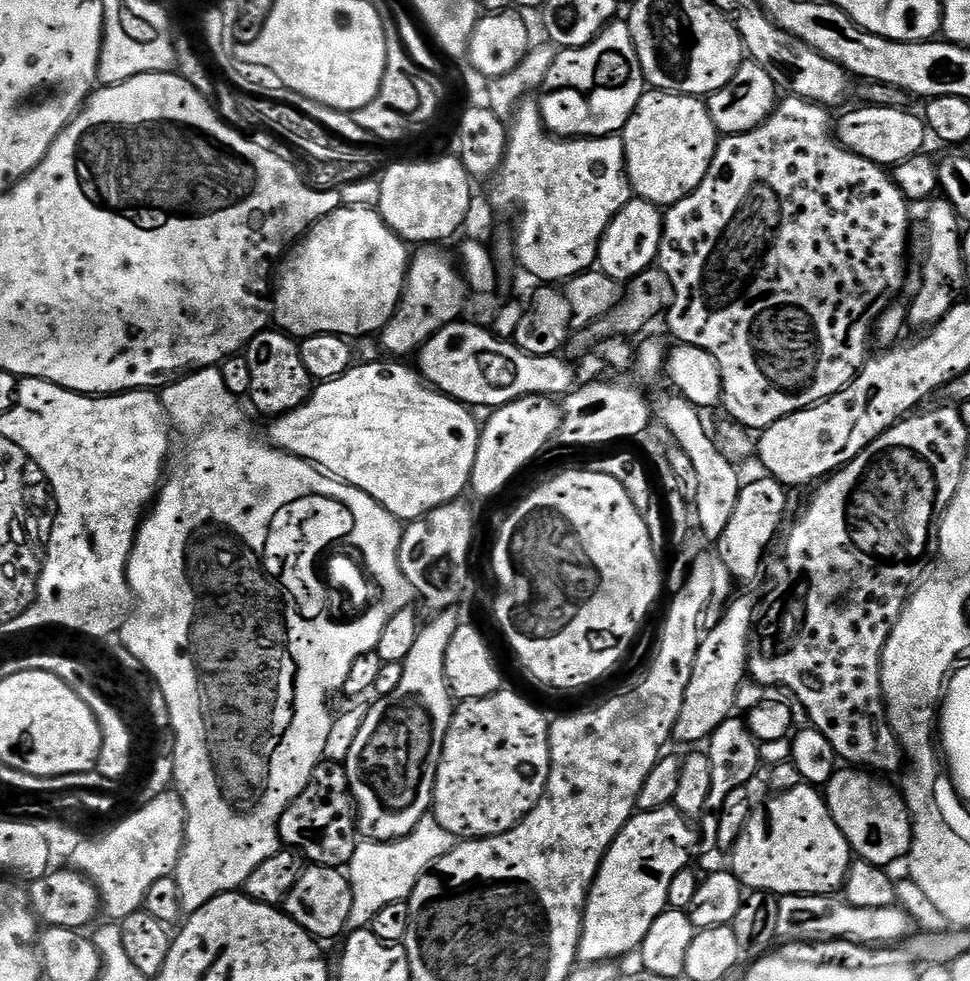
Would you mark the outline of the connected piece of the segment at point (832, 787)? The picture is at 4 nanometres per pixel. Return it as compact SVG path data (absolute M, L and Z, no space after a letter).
M844 766L828 779L826 785L828 809L838 826L838 830L842 830L846 842L859 859L877 864L880 868L892 866L895 860L903 861L912 845L912 815L908 812L905 798L897 789L895 792L884 780L887 779L881 778L871 771Z

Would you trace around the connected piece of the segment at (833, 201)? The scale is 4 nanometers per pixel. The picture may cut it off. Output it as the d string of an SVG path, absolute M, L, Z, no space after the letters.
M785 95L763 124L737 136L724 136L717 143L706 178L702 178L699 186L682 198L682 202L671 205L664 212L658 267L672 283L673 298L666 321L673 341L698 346L706 350L706 354L714 354L714 362L718 362L718 370L722 374L722 408L732 415L729 417L735 423L749 430L769 428L790 414L829 400L860 373L870 356L868 344L870 348L876 319L904 288L904 275L908 272L908 208L910 201L881 165L840 145L834 131L833 113L821 104L803 100L801 96Z

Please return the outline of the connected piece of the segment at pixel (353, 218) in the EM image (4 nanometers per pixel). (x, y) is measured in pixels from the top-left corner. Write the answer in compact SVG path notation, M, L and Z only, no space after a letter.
M341 206L322 218L283 257L274 284L272 320L279 331L303 338L314 334L334 334L345 338L379 333L396 312L404 295L404 281L410 263L409 245L386 226L376 208Z

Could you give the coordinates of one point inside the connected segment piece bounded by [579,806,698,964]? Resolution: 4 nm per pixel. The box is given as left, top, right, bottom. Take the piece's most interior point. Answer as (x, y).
(631, 888)

